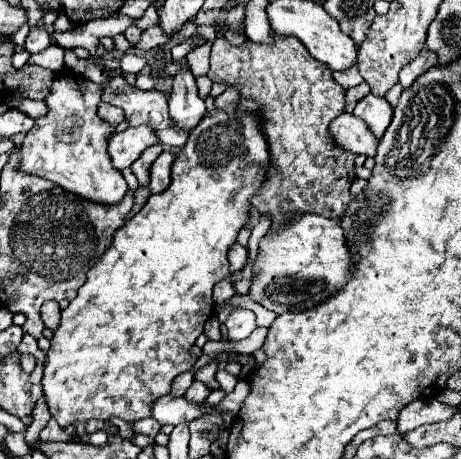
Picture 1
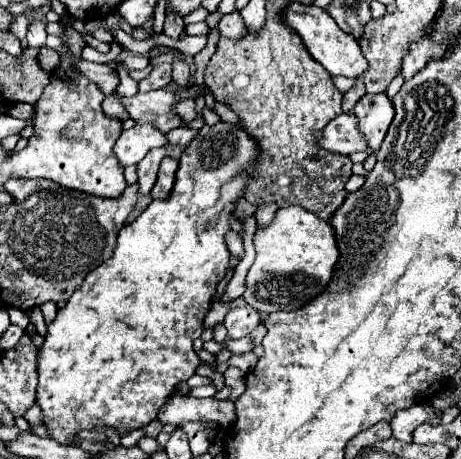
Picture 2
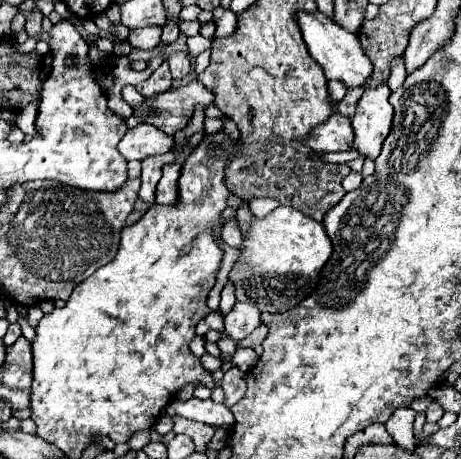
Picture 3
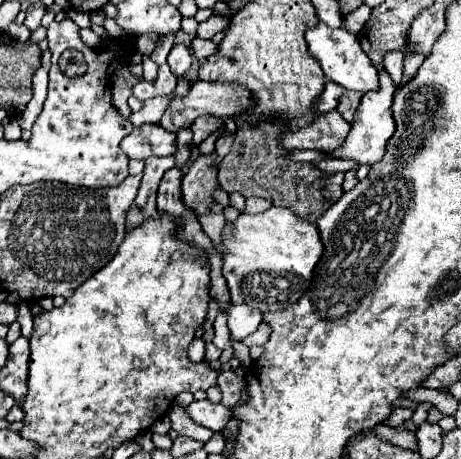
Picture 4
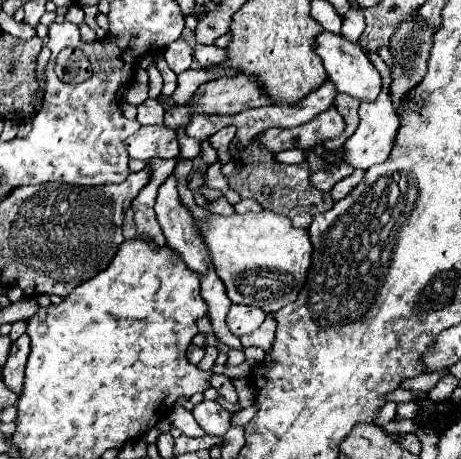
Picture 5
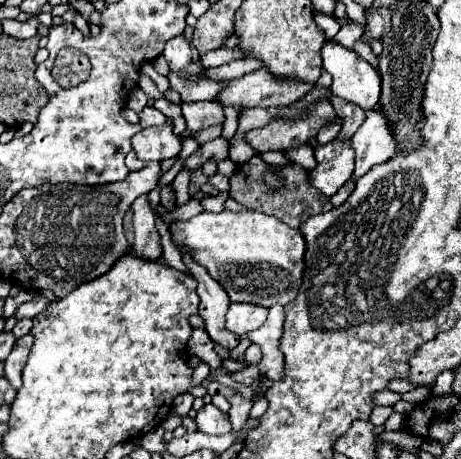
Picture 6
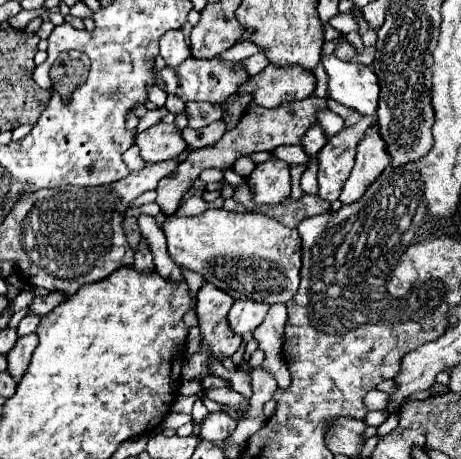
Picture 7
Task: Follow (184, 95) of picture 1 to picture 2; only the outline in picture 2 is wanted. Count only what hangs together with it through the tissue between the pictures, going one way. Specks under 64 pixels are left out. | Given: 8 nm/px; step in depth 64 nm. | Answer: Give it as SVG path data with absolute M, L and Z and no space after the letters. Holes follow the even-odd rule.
M174 60L172 62L172 82L184 88L188 86L188 78L190 78L190 66L184 60ZM182 100L180 104L176 104L176 112L182 116L182 120L188 124L196 118L196 108L194 108L194 100Z

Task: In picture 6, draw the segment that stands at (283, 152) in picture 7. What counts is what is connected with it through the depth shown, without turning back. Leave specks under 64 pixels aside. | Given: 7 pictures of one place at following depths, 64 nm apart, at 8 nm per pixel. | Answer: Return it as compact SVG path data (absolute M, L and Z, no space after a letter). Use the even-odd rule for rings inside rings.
M306 144L306 146L300 146L300 148L290 148L290 150L284 150L284 156L294 164L300 164L302 168L308 168L308 170L314 170L316 168L316 160L314 160L314 150Z

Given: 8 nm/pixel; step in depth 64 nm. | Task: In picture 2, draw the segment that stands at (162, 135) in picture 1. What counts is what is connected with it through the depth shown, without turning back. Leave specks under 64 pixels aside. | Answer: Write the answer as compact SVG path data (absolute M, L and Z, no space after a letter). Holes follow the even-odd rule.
M180 127L171 130L166 134L166 138L170 145L181 145L187 147L190 142L196 137L197 131L187 127Z

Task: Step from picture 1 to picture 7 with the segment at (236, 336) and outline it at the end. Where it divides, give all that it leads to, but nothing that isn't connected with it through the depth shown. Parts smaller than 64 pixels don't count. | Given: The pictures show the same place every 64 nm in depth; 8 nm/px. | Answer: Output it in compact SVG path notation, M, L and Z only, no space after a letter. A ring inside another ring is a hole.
M236 300L230 314L228 314L228 322L230 328L236 334L246 334L256 330L262 320L266 318L270 304L266 302L256 302L256 300Z

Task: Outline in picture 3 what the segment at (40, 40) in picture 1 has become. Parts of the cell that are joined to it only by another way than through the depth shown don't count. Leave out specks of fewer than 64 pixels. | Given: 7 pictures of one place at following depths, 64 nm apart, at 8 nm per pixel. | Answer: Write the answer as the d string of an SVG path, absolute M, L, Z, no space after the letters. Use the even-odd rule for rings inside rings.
M32 10L30 14L28 14L28 18L26 18L26 32L28 32L28 36L36 36L40 30L42 30L42 18L44 18L44 14L40 12L40 10Z

